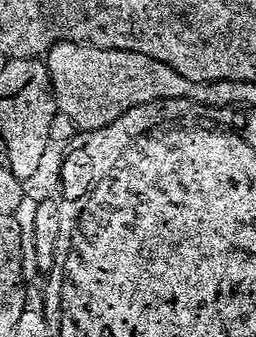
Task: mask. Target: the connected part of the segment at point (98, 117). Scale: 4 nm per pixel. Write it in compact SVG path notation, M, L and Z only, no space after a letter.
M58 44L45 57L51 91L58 111L63 112L83 134L101 132L129 110L162 100L188 100L206 108L216 107L216 85L189 82L177 70L145 54L91 48L88 44Z

